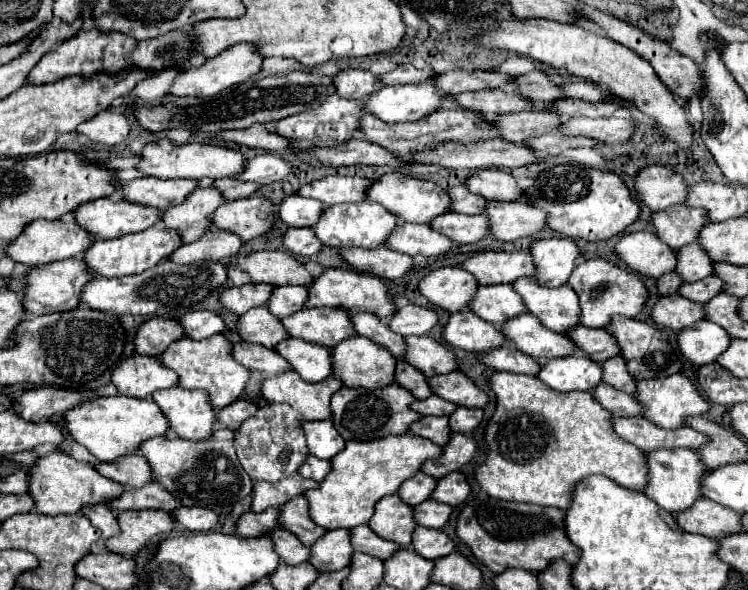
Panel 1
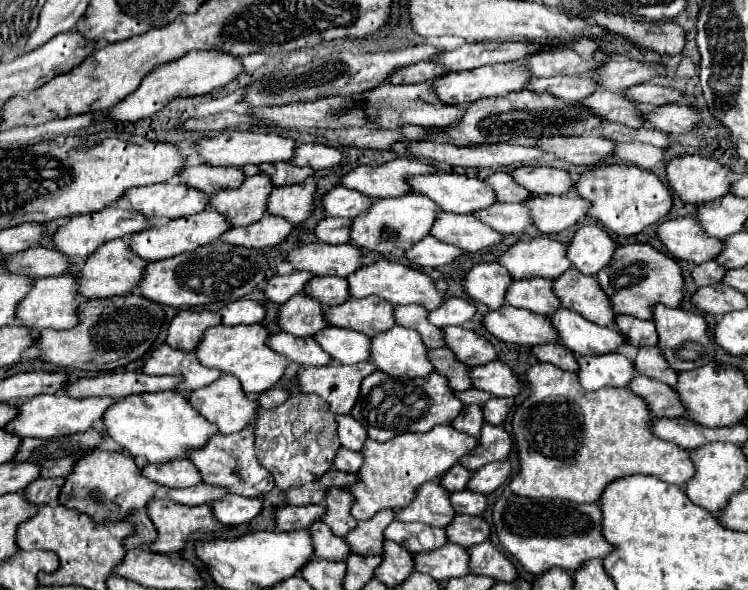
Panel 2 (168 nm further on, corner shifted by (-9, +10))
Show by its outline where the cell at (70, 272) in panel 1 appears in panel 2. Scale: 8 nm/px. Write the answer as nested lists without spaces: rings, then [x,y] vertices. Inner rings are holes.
[[[114,239],[108,241],[104,245],[100,245],[100,249],[96,249],[96,253],[92,253],[86,261],[82,271],[78,273],[80,283],[78,283],[78,295],[84,299],[96,299],[96,297],[112,297],[112,295],[128,295],[132,293],[132,285],[136,285],[136,281],[140,281],[140,273],[144,273],[144,265],[146,261],[140,261],[140,257],[136,257],[136,253],[132,253],[128,249],[128,243],[124,239]]]

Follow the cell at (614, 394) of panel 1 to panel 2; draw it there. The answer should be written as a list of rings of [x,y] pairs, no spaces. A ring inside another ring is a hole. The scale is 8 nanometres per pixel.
[[[634,377],[630,381],[630,391],[642,397],[654,417],[680,417],[684,415],[684,407],[680,405],[676,391],[660,381],[652,381],[648,377]]]

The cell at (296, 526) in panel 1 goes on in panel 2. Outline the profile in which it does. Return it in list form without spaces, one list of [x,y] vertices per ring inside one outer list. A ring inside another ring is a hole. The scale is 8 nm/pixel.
[[[328,489],[322,505],[326,507],[326,513],[320,521],[324,521],[330,531],[338,537],[344,537],[352,527],[356,527],[356,519],[348,513],[352,503],[352,497],[348,497],[348,491],[344,489]]]

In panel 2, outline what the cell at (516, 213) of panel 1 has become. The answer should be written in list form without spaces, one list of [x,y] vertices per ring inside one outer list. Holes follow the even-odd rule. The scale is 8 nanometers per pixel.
[[[534,195],[524,203],[530,211],[532,225],[540,233],[558,233],[586,217],[588,201],[562,195]]]

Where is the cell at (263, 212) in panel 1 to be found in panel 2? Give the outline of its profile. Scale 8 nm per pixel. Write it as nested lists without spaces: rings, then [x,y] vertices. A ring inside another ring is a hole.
[[[310,179],[304,183],[298,183],[298,185],[274,187],[266,201],[268,215],[282,217],[292,225],[302,223],[310,215],[312,203],[316,199],[314,189],[316,189],[316,185]]]

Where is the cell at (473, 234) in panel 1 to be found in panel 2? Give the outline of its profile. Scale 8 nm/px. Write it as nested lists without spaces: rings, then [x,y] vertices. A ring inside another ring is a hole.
[[[496,203],[474,211],[472,215],[502,235],[522,233],[530,225],[528,209],[522,203]]]

